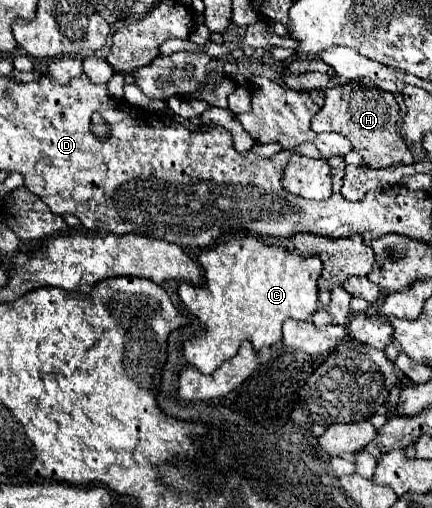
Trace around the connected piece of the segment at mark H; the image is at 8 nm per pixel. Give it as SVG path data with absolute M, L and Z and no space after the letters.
M356 80L328 88L326 102L322 110L312 118L310 128L315 133L338 132L342 136L348 136L354 150L360 152L368 168L386 168L390 164L412 164L412 152L406 146L404 136L398 130L398 118L400 108L394 98L394 94L380 90L376 86L364 86Z

